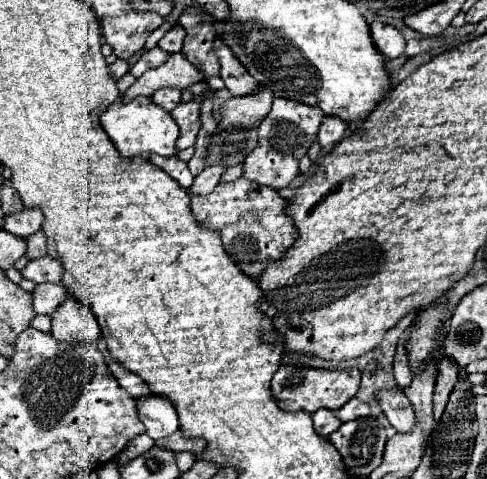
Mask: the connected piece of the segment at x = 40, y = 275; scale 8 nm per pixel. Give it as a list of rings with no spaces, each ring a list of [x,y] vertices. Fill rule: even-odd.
[[[50,256],[30,260],[30,264],[22,270],[22,276],[32,280],[32,282],[36,282],[36,284],[42,284],[42,282],[58,284],[62,274],[64,274],[62,264],[58,260],[52,260]]]

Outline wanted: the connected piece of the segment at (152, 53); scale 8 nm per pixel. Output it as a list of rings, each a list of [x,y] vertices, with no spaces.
[[[156,46],[156,48],[152,48],[152,50],[144,52],[144,54],[138,58],[138,62],[130,68],[130,74],[132,74],[132,76],[136,76],[136,78],[140,78],[146,70],[162,66],[162,62],[166,62],[166,60],[168,60],[168,56],[170,56],[170,54],[166,54],[164,50],[160,50],[160,48]]]

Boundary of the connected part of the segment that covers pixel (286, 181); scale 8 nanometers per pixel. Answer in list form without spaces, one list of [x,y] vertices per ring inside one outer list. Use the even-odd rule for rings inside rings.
[[[274,98],[268,116],[258,126],[258,146],[244,160],[242,178],[256,182],[260,186],[268,186],[276,192],[288,188],[300,172],[298,170],[300,160],[308,154],[308,148],[318,136],[322,120],[324,120],[322,110],[314,110],[312,106],[302,106],[286,98]]]

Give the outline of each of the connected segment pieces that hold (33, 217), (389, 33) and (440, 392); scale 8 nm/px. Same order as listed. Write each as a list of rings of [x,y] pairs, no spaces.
[[[22,210],[18,214],[6,216],[4,230],[26,240],[32,234],[36,234],[42,228],[42,224],[44,224],[44,218],[42,218],[40,210]]]
[[[372,22],[370,24],[370,32],[372,32],[372,40],[374,40],[376,48],[386,58],[398,58],[398,56],[404,54],[406,40],[404,40],[402,32],[396,30],[394,26],[382,24],[382,22]]]
[[[444,358],[438,366],[438,376],[436,376],[436,390],[434,390],[434,420],[438,422],[442,412],[444,412],[444,406],[448,402],[448,396],[454,388],[458,380],[458,366],[454,360],[450,358]]]

